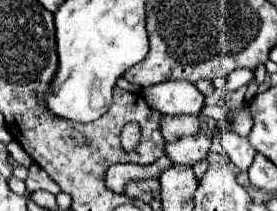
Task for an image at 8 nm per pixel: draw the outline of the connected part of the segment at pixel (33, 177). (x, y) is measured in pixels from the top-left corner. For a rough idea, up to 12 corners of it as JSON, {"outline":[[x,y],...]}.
{"outline":[[39,165],[29,167],[27,193],[45,189],[53,195],[59,185]]}

